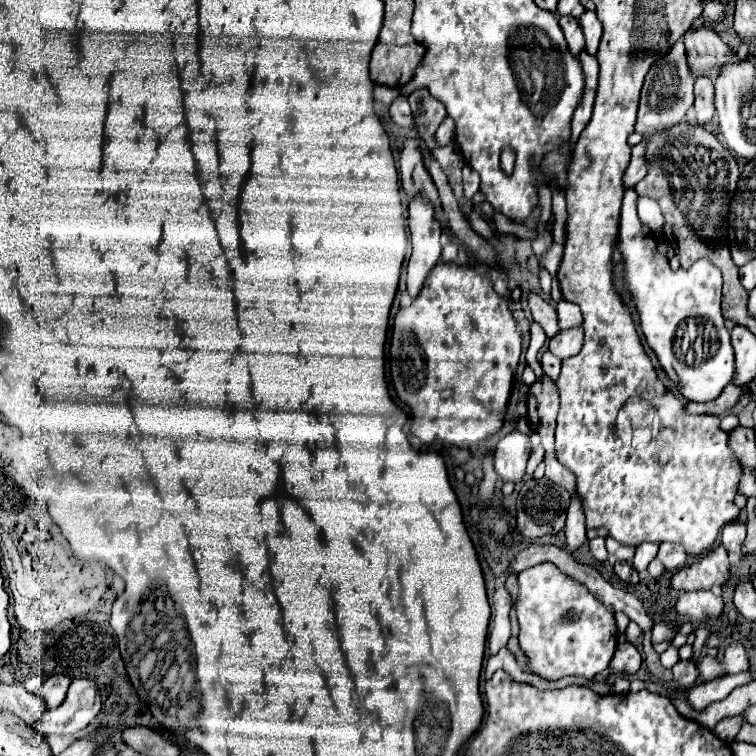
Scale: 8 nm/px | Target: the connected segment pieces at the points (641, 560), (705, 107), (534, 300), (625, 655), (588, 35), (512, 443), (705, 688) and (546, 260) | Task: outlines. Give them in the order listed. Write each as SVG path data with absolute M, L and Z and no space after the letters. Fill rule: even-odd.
M646 542L646 544L640 544L636 548L636 556L634 556L634 568L638 572L644 572L646 566L656 558L656 552L658 552L658 544L652 544L652 542Z
M706 76L696 78L694 96L696 96L694 108L696 108L696 114L698 114L698 124L704 126L716 114L716 108L714 108L714 82L710 78L706 78Z
M530 292L528 294L528 306L530 306L530 312L534 316L534 322L538 322L544 328L548 338L552 338L556 332L560 332L558 316L556 316L556 310L550 302L546 302L542 296Z
M624 633L620 634L615 654L608 669L615 673L634 674L639 670L641 663L642 658L639 651L626 640Z
M586 10L580 16L580 26L582 26L584 38L586 38L586 52L590 52L594 56L596 48L600 44L600 36L602 36L602 24L598 22L598 18L592 10Z
M512 432L498 442L494 452L494 468L502 482L520 482L530 456L530 440L522 432Z
M742 672L736 676L724 676L720 680L704 682L704 684L698 684L688 690L688 700L694 704L694 708L702 710L712 702L724 700L728 696L728 692L732 692L732 688L736 688L740 684L750 684L752 680L754 680L752 672Z
M552 242L547 252L542 256L541 262L552 277L557 275L562 257L563 245L556 242Z

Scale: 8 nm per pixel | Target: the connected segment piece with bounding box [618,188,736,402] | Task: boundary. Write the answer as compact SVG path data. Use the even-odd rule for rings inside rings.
M628 188L624 194L622 214L620 214L620 242L618 248L622 250L626 262L626 280L628 290L636 302L640 312L640 326L650 344L656 352L660 366L666 370L668 378L680 388L684 398L692 402L708 402L720 396L720 392L734 380L734 348L730 344L730 330L724 326L722 316L722 276L714 264L708 260L696 260L690 270L670 270L670 264L664 256L656 252L656 236L652 230L640 222L636 210L638 194L634 188Z

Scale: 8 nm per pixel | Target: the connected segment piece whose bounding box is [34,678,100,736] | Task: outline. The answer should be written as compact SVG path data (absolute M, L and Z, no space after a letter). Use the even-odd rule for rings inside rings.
M74 678L66 700L54 708L46 710L40 722L34 724L42 736L60 734L72 736L82 732L100 712L100 690L90 678Z

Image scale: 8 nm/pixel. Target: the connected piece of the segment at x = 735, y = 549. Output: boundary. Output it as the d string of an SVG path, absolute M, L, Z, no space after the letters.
M730 522L722 528L720 542L728 550L728 554L734 562L740 562L740 560L746 558L746 554L742 550L744 548L744 538L746 538L746 524L742 524L742 522Z

